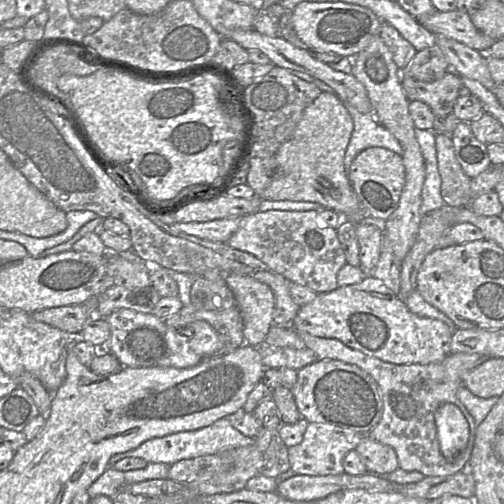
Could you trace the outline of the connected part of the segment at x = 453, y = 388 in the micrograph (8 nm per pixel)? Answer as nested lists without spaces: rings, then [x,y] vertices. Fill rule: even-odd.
[[[299,333],[299,336],[305,347],[315,353],[317,360],[333,359],[356,365],[376,381],[383,402],[383,413],[379,423],[367,435],[395,450],[399,468],[409,472],[418,471],[425,477],[451,476],[467,470],[474,444],[476,423],[459,401],[457,391],[463,385],[464,375],[486,361],[488,357],[461,352],[449,354],[438,363],[398,365],[349,348],[337,339],[315,337],[307,333]],[[445,403],[455,404],[469,425],[468,445],[453,460],[447,460],[440,451],[434,417],[436,410]]]

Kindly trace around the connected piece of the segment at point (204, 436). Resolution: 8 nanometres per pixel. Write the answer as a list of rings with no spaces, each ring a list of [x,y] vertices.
[[[243,410],[237,411],[234,414],[223,417],[211,425],[198,430],[178,432],[147,440],[133,450],[113,455],[108,465],[112,467],[116,462],[124,458],[141,458],[148,463],[172,465],[180,460],[193,459],[204,455],[214,455],[232,448],[250,446],[254,444],[255,438],[244,436],[232,426],[233,421],[243,414]]]

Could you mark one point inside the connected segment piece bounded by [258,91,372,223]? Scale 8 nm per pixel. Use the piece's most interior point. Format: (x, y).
(309, 166)

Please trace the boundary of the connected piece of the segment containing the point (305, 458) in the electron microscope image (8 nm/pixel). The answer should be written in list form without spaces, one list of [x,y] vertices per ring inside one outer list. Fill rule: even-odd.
[[[309,423],[302,441],[288,448],[290,469],[296,475],[327,476],[346,473],[342,465],[344,456],[355,450],[363,438],[363,434],[344,431],[336,426]]]

